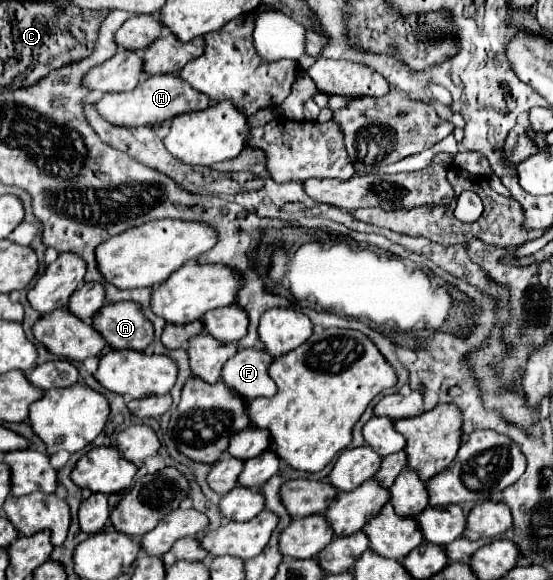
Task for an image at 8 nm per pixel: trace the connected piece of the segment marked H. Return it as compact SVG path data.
M167 73L167 75L145 77L145 81L141 81L133 91L105 93L103 99L97 103L97 111L113 125L139 127L139 125L163 123L177 115L205 109L207 105L209 105L209 97L205 97L201 91L195 91L191 85L185 85L179 75Z

